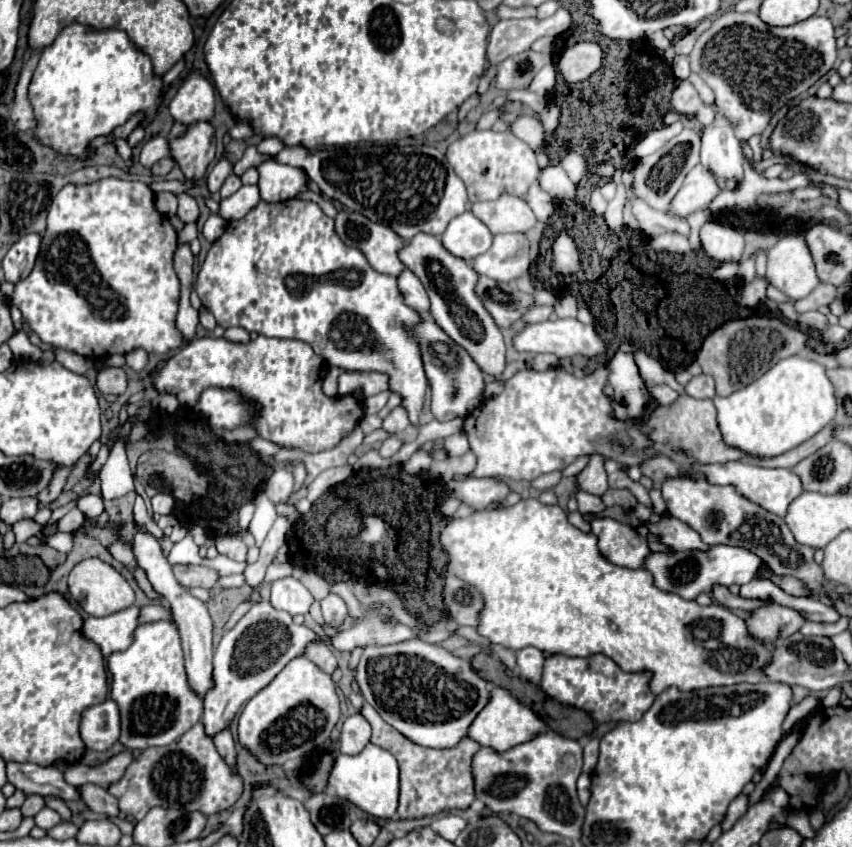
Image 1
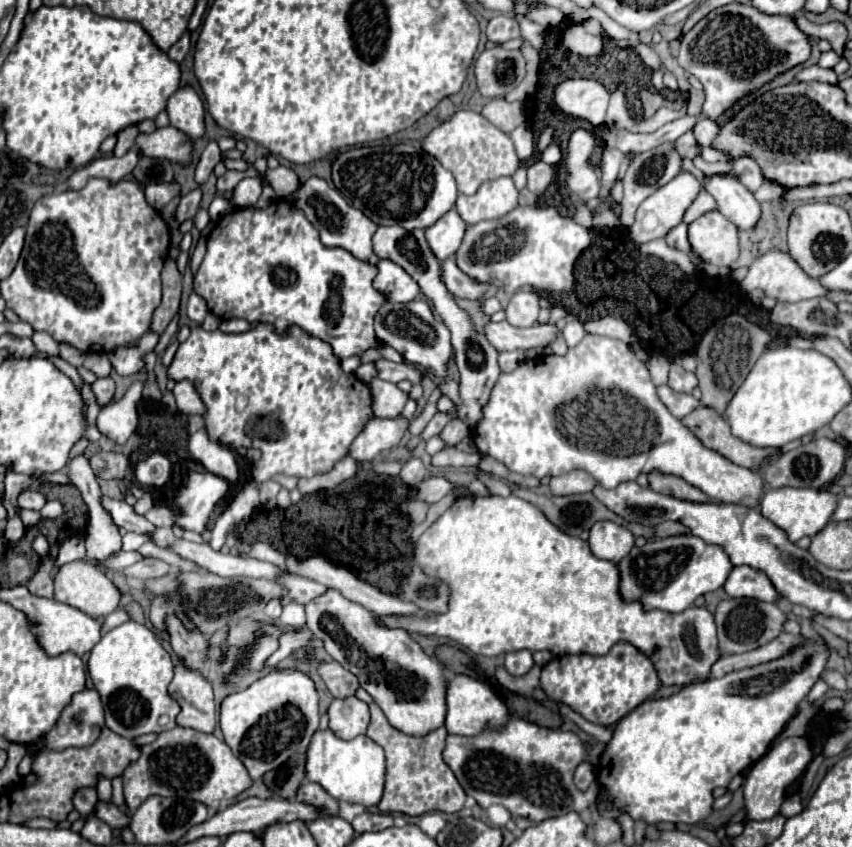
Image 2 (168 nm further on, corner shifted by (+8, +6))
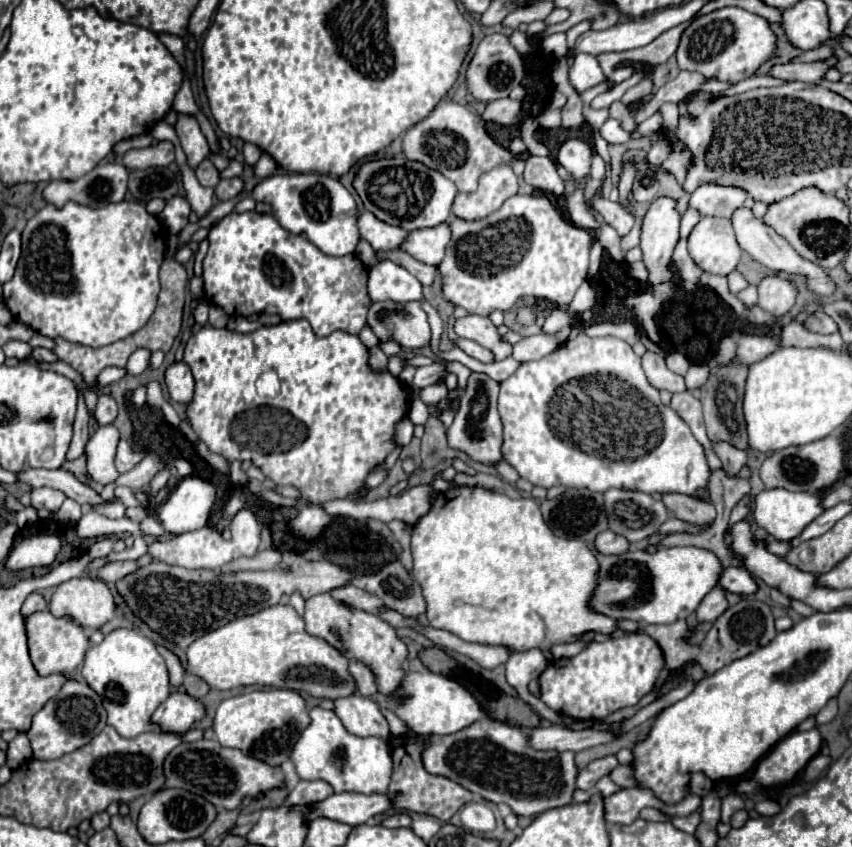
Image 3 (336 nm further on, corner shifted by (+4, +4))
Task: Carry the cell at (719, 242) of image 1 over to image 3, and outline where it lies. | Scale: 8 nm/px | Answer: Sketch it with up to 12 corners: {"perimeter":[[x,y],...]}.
{"perimeter":[[701,218],[689,254],[709,274],[727,276],[741,248],[731,220]]}

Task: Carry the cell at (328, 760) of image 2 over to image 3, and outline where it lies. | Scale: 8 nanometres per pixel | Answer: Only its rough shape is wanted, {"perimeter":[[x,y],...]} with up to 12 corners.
{"perimeter":[[309,710],[291,762],[337,794],[383,794],[391,748]]}

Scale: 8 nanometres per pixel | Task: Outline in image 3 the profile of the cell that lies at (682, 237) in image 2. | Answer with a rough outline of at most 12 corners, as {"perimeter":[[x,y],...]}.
{"perimeter":[[679,240],[673,264],[685,292],[699,290],[703,270],[691,260],[687,240]]}

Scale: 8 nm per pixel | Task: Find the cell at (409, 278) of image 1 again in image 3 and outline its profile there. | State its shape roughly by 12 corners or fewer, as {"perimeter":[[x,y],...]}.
{"perimeter":[[381,260],[369,270],[371,302],[421,300],[421,282]]}

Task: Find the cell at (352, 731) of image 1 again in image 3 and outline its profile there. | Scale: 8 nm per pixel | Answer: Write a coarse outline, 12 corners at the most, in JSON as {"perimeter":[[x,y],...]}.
{"perimeter":[[365,696],[335,700],[347,732],[389,738],[377,702]]}

